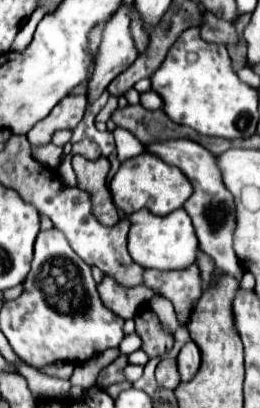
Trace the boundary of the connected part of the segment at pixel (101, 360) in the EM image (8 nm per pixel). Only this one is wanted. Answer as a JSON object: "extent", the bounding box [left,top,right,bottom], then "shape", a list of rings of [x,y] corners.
{"extent":[69,348,119,390],"shape":[[[109,348],[109,350],[105,350],[105,352],[97,354],[97,356],[89,358],[87,362],[77,364],[75,372],[69,378],[71,386],[79,386],[83,390],[89,390],[91,386],[95,386],[95,378],[101,372],[101,368],[105,368],[107,364],[111,364],[117,356],[119,356],[119,348]]]}

